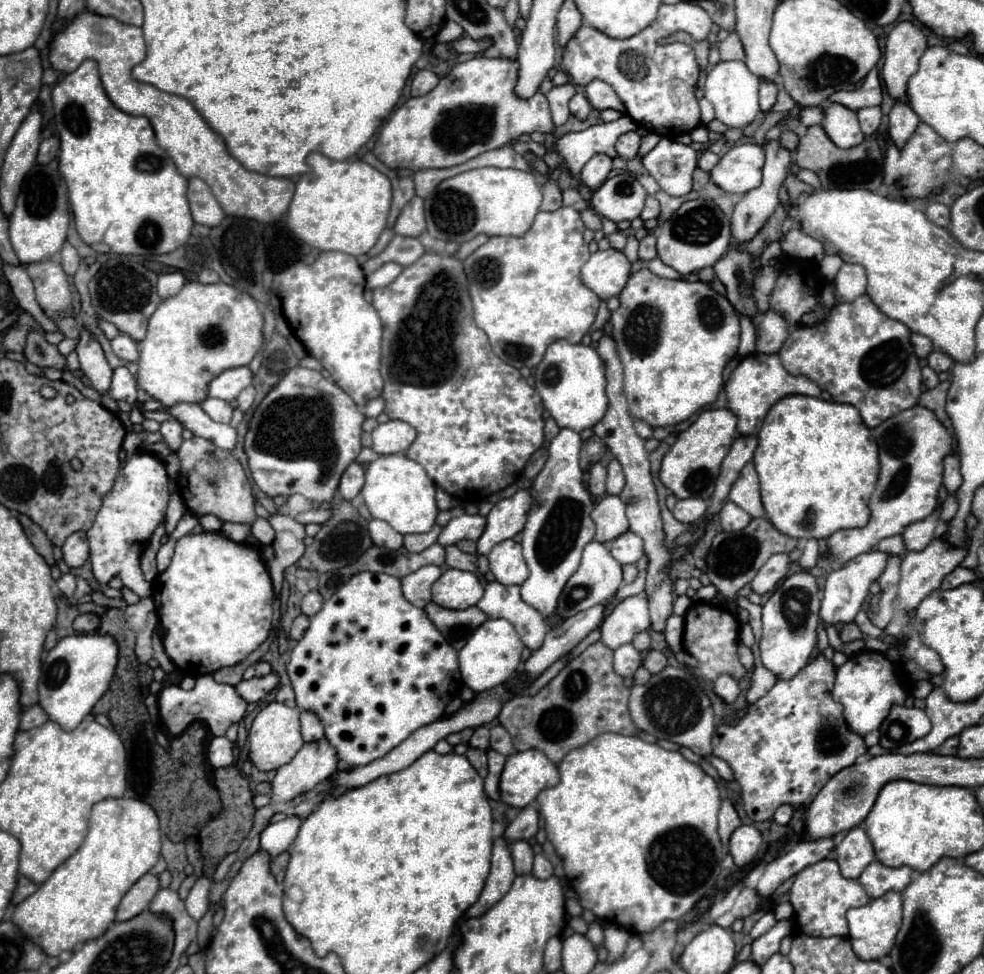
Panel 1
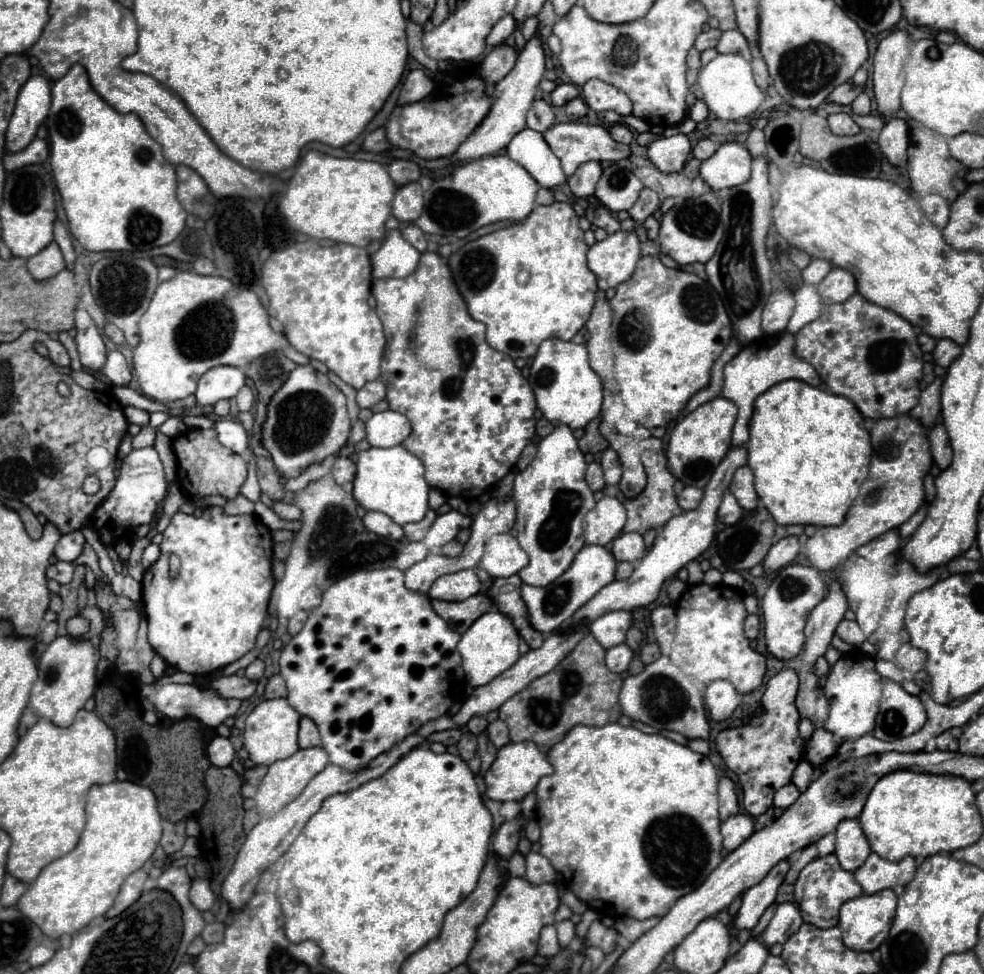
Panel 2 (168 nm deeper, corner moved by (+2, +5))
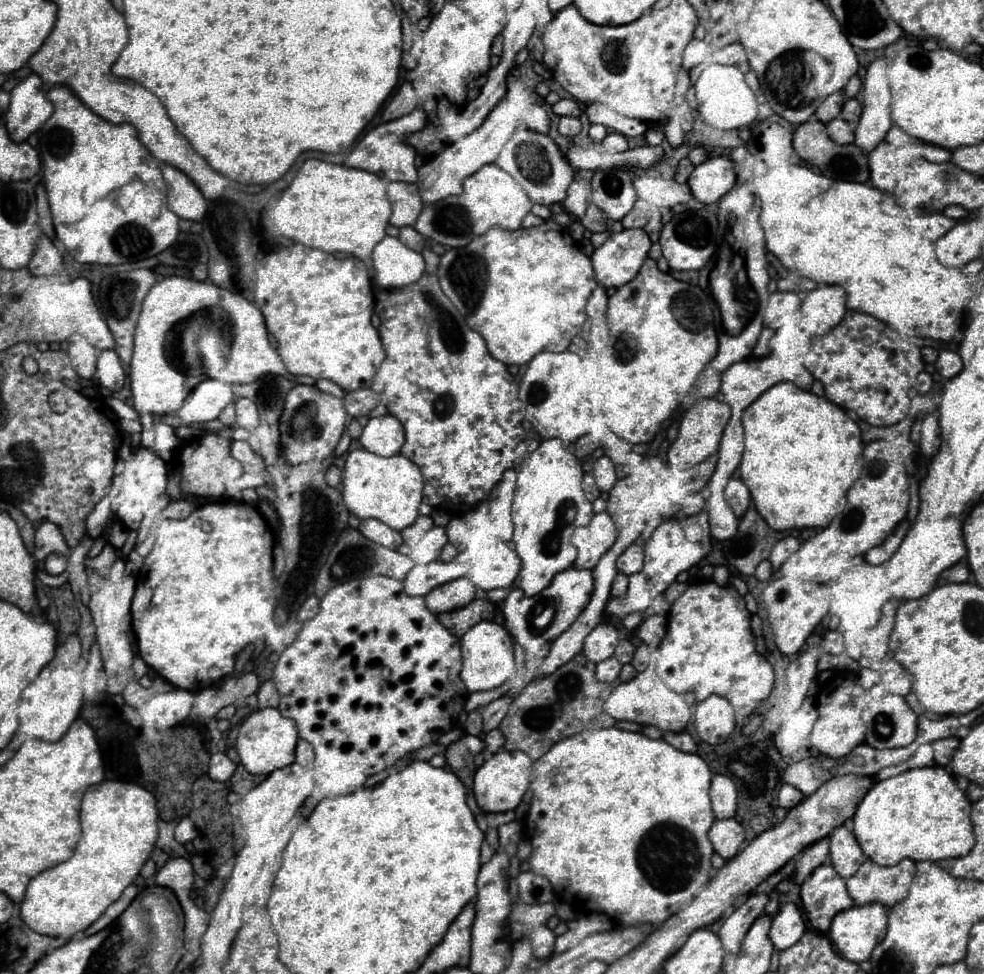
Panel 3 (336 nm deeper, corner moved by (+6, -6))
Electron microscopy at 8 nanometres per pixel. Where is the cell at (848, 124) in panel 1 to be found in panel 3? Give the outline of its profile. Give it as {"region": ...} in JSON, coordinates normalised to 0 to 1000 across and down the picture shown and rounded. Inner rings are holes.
{"region":[[[847,122],[845,126],[840,126],[840,137],[849,147],[867,147],[869,143],[867,128],[859,126],[857,122]]]}

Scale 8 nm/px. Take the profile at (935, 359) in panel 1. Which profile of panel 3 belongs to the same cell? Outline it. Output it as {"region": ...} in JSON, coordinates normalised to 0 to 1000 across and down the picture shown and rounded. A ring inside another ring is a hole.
{"region":[[[960,356],[960,358],[956,358],[954,369],[952,369],[950,377],[952,377],[952,381],[956,383],[956,387],[966,389],[966,387],[971,387],[971,385],[977,381],[979,373],[977,373],[977,367],[975,367],[975,362],[973,362],[973,360],[968,360],[968,358],[962,358],[962,356]]]}

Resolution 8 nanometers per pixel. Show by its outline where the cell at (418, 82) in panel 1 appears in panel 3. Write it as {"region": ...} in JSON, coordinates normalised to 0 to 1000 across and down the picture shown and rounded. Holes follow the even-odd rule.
{"region":[[[410,85],[403,91],[403,95],[399,98],[399,102],[395,104],[395,108],[391,110],[389,124],[399,124],[399,122],[405,122],[410,118],[416,118],[424,108],[426,108],[426,102],[424,102],[424,98],[420,93],[420,87]]]}

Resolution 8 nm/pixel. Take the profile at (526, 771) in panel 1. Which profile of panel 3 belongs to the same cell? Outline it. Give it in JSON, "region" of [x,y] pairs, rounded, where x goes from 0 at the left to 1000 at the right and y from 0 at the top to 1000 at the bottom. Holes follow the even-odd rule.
{"region":[[[507,771],[503,775],[499,775],[491,787],[485,790],[483,794],[483,804],[481,804],[481,814],[485,818],[485,824],[487,824],[487,831],[491,835],[511,835],[511,833],[521,833],[534,812],[538,810],[538,804],[540,804],[540,779],[532,773],[532,771],[521,771],[521,773],[515,773],[515,771]]]}

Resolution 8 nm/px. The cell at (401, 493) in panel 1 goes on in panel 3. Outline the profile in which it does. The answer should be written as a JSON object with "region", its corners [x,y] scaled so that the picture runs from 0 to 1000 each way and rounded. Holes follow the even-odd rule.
{"region":[[[371,461],[357,463],[349,484],[349,514],[365,533],[385,533],[397,543],[410,545],[426,531],[426,518],[430,514],[428,484],[410,467],[385,469]]]}

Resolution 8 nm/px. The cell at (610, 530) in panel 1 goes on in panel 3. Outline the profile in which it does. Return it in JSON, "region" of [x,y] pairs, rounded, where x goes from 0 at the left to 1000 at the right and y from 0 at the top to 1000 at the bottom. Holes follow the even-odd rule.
{"region":[[[615,525],[607,527],[599,539],[586,541],[580,549],[580,557],[588,566],[584,582],[603,584],[625,555],[627,555],[627,541],[623,533]]]}

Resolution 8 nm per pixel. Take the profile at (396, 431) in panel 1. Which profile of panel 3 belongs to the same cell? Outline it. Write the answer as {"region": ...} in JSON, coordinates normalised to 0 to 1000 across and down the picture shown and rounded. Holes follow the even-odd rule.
{"region":[[[389,426],[383,430],[375,430],[365,449],[365,455],[369,457],[369,461],[381,467],[397,469],[403,467],[408,457],[412,455],[412,443],[399,426]]]}

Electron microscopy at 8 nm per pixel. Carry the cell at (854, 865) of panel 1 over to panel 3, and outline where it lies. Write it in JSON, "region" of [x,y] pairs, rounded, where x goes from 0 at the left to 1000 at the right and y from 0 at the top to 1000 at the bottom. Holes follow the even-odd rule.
{"region":[[[859,847],[851,849],[842,861],[845,861],[845,886],[857,902],[863,902],[875,890],[875,886],[879,884],[879,878],[869,857]]]}

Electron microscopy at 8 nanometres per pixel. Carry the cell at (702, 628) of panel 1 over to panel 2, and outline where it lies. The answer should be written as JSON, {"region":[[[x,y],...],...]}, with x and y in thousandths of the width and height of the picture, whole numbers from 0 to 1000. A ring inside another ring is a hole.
{"region":[[[716,598],[700,602],[686,620],[688,649],[684,657],[684,671],[692,674],[696,688],[710,700],[723,702],[733,696],[741,698],[751,713],[763,713],[775,700],[779,676],[763,665],[763,659],[755,649],[755,639],[761,632],[755,614],[755,606],[749,604],[729,604]]]}

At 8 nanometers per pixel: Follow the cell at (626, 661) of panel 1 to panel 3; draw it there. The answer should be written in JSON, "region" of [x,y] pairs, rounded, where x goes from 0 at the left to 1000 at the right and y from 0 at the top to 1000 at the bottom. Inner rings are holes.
{"region":[[[619,675],[611,681],[607,681],[607,697],[609,699],[625,699],[629,695],[629,689],[631,689],[631,681],[625,677],[625,675]]]}

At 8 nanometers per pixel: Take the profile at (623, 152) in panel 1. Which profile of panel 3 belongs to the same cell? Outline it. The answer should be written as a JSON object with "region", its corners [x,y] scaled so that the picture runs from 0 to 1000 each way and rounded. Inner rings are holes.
{"region":[[[619,137],[615,143],[613,143],[613,153],[619,155],[619,157],[631,157],[631,155],[637,155],[639,149],[637,149],[637,141],[629,139],[629,137]]]}

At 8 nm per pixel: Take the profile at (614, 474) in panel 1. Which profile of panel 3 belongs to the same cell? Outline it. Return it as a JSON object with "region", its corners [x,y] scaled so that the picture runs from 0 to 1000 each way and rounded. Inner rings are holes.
{"region":[[[609,469],[603,477],[603,490],[607,494],[607,500],[611,504],[621,504],[625,494],[627,494],[627,486],[625,486],[625,477],[619,469]]]}

